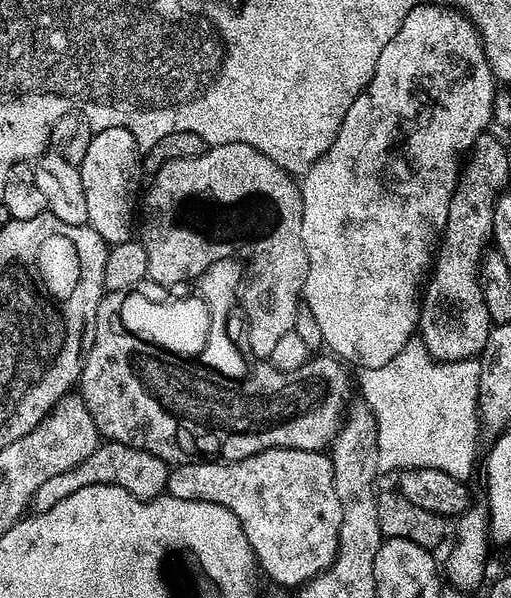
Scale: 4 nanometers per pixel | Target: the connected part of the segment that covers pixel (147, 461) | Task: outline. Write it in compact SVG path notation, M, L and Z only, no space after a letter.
M114 440L102 442L91 454L91 458L83 458L79 466L63 470L63 474L55 474L55 478L47 478L47 482L43 482L39 490L35 490L31 508L33 512L46 512L51 510L51 506L63 502L63 498L71 498L75 490L100 484L119 486L140 500L155 500L168 489L170 471L167 461L147 450L139 450L135 446L127 446Z

